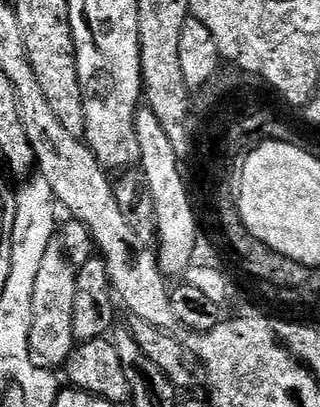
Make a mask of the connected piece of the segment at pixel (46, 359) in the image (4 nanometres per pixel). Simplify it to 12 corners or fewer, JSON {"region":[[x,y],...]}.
{"region":[[46,249],[31,300],[33,354],[67,361],[73,335],[75,266]]}

